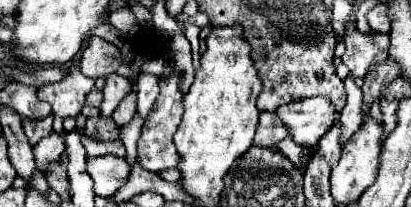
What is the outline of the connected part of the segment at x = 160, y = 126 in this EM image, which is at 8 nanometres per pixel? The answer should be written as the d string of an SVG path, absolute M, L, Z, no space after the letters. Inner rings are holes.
M172 68L168 76L160 78L160 96L156 100L156 108L150 112L150 118L144 122L140 140L138 140L138 162L142 164L144 170L150 172L160 172L168 168L176 168L180 162L180 154L176 152L174 146L174 134L176 128L180 126L180 116L182 116L182 90L180 90L180 74Z

